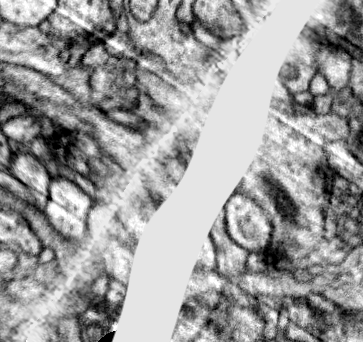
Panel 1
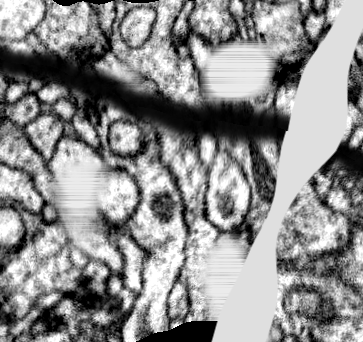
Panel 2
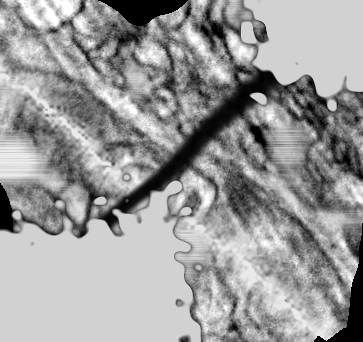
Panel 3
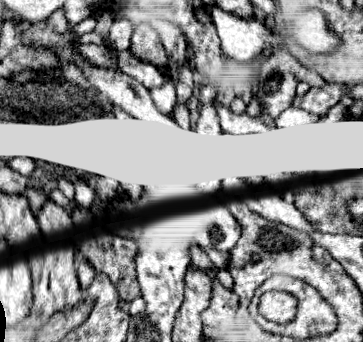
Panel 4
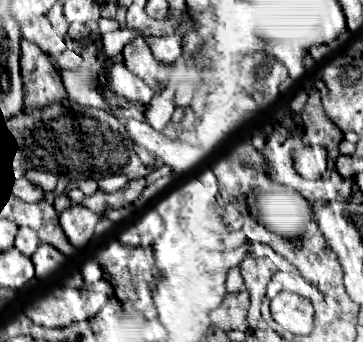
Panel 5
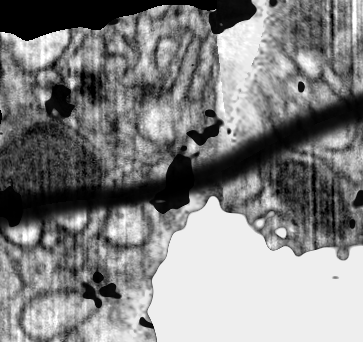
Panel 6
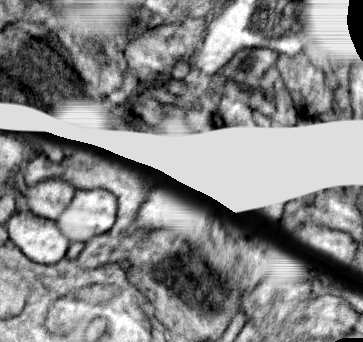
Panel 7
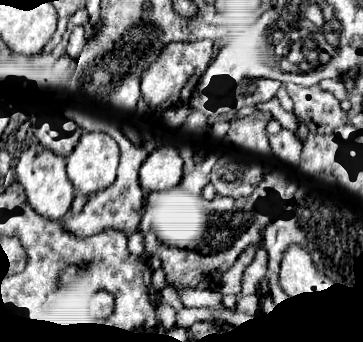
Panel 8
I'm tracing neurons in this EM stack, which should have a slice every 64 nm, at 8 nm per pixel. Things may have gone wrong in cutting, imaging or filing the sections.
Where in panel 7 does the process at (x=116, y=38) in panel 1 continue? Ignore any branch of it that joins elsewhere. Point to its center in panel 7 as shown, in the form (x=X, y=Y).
(x=161, y=48)

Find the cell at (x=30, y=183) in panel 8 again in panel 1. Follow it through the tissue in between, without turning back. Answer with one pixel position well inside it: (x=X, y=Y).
(x=7, y=227)

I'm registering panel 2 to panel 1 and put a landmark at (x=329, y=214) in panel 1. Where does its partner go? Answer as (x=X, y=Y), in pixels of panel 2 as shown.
(x=322, y=187)

